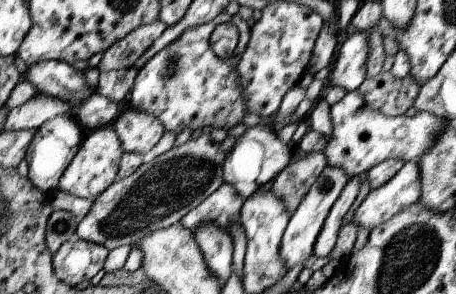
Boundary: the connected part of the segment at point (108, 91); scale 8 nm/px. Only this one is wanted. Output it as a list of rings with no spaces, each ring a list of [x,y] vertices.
[[[130,67],[130,69],[116,69],[116,71],[108,71],[108,73],[99,73],[95,91],[110,101],[120,103],[132,89],[137,72],[135,67]]]

